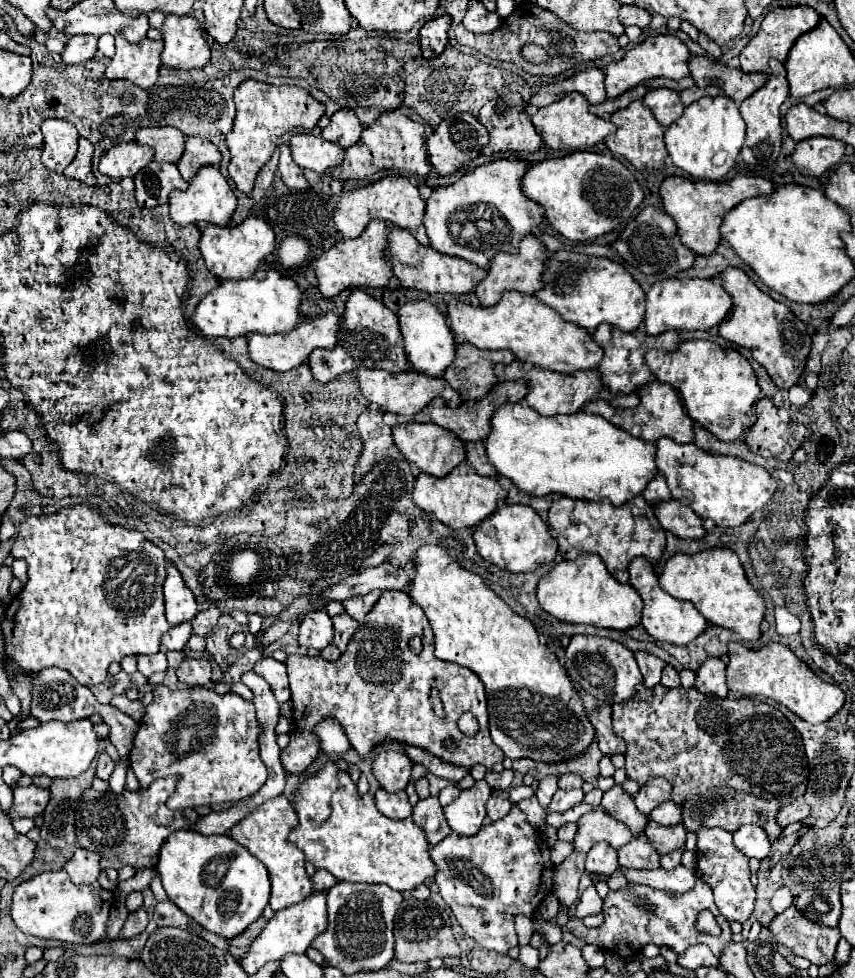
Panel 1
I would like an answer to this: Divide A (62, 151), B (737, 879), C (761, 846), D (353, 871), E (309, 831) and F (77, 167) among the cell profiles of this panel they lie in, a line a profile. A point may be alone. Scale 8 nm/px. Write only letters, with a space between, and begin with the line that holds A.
A
B
C
D E
F

